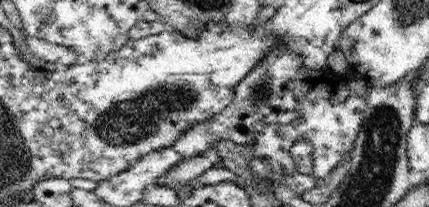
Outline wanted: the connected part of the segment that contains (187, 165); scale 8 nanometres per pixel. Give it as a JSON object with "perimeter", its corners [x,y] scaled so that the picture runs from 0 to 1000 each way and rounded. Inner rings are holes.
{"perimeter":[[[492,710],[464,763],[427,773],[422,792],[403,802],[389,850],[371,860],[373,889],[387,889],[403,913],[415,889],[441,889],[448,870],[464,860],[480,821],[487,821],[508,787],[508,744],[501,710]]]}

